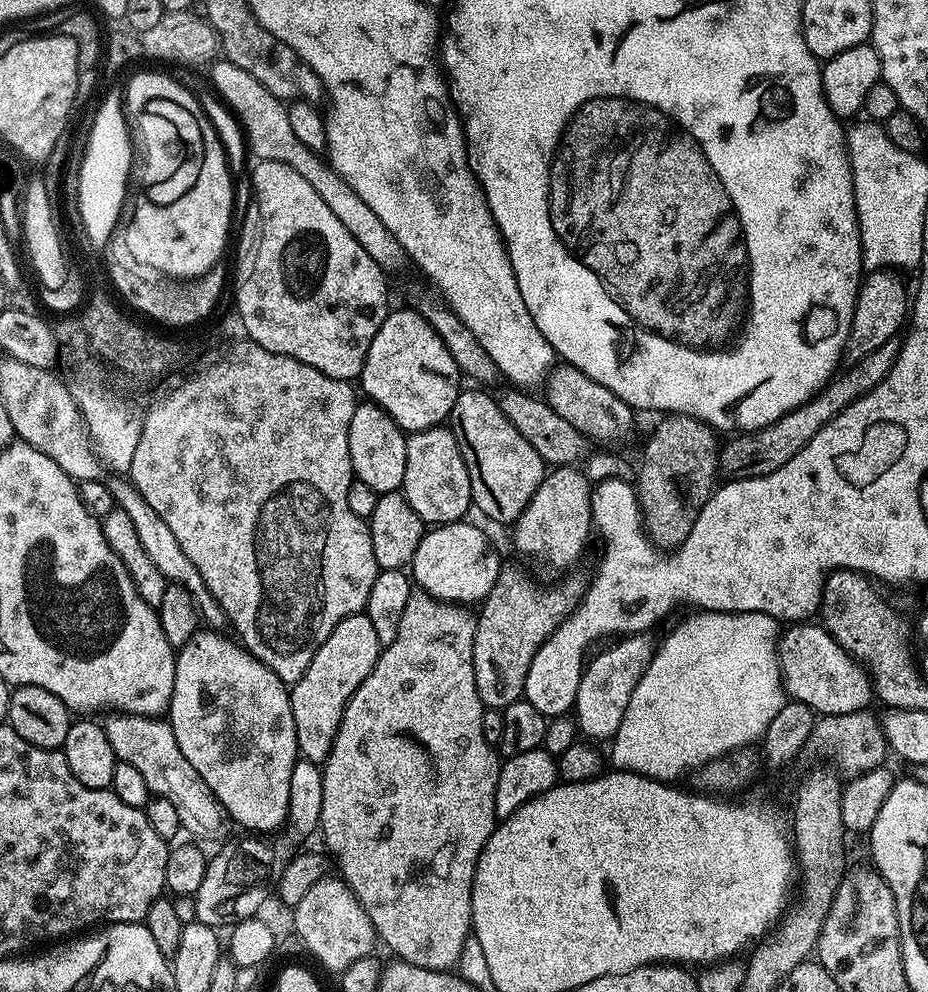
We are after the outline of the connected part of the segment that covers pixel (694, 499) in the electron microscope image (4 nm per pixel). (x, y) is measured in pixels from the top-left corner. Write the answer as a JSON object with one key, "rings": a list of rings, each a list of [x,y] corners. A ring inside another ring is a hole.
{"rings":[[[668,414],[657,426],[644,448],[640,477],[634,480],[640,501],[642,528],[661,550],[675,550],[694,530],[700,508],[714,491],[712,475],[718,472],[717,433],[701,420]]]}

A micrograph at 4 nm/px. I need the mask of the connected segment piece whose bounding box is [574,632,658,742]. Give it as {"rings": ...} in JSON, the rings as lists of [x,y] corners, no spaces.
{"rings":[[[648,632],[625,635],[609,643],[612,645],[605,652],[598,653],[593,660],[591,657],[585,663],[578,682],[574,719],[577,729],[583,735],[585,732],[589,741],[608,742],[615,736],[622,722],[622,714],[626,714],[626,706],[630,706],[630,694],[634,694],[634,686],[638,686],[657,650],[657,641],[652,641],[650,637]]]}

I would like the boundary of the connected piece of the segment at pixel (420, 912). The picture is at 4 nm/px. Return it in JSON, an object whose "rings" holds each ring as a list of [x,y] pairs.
{"rings":[[[423,590],[412,591],[410,598],[406,598],[406,610],[402,610],[402,622],[398,622],[398,634],[394,634],[394,642],[383,645],[374,670],[348,700],[338,734],[334,738],[334,746],[322,765],[324,793],[319,831],[324,832],[323,847],[334,857],[338,872],[340,868],[339,875],[348,889],[359,898],[366,914],[370,914],[379,943],[385,944],[396,955],[393,957],[397,961],[425,968],[427,972],[446,972],[455,969],[460,963],[462,946],[472,932],[472,879],[476,873],[476,863],[498,823],[494,794],[498,790],[502,760],[497,749],[488,744],[482,734],[482,718],[486,709],[480,701],[474,678],[475,629],[476,616],[471,607],[439,600]]]}

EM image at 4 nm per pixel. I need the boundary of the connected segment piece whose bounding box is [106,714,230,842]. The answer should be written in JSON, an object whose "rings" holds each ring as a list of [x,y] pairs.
{"rings":[[[116,714],[111,719],[112,721],[107,721],[106,731],[117,761],[134,766],[142,774],[152,796],[170,798],[178,810],[180,827],[192,835],[189,837],[200,842],[218,839],[223,834],[224,827],[230,824],[229,814],[222,802],[218,802],[210,786],[202,782],[202,774],[198,774],[198,770],[186,762],[186,754],[178,750],[178,738],[174,738],[171,723],[164,718],[127,714]]]}

